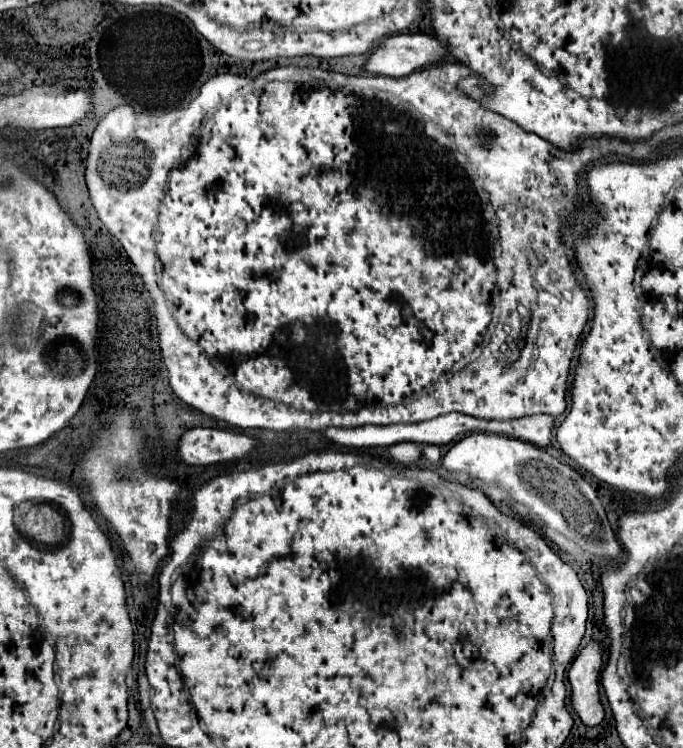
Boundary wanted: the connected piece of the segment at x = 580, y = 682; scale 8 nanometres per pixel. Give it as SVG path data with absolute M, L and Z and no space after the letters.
M591 639L573 659L569 683L573 687L573 709L589 727L603 721L603 705L599 695L599 675L603 667L603 645Z

